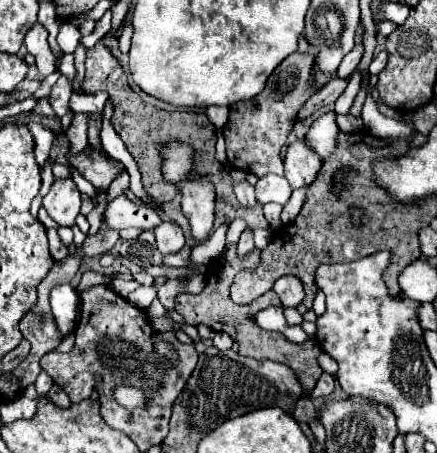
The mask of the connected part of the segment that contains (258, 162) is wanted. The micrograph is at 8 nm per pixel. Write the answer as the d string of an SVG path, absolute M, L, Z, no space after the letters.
M310 47L306 53L292 53L288 55L270 75L264 91L250 101L240 101L230 107L230 119L224 127L226 139L226 155L230 167L244 169L264 177L266 173L282 175L284 163L280 159L280 151L286 145L286 137L292 129L292 121L296 111L308 101L316 91L308 87L308 77L314 65L314 49Z

